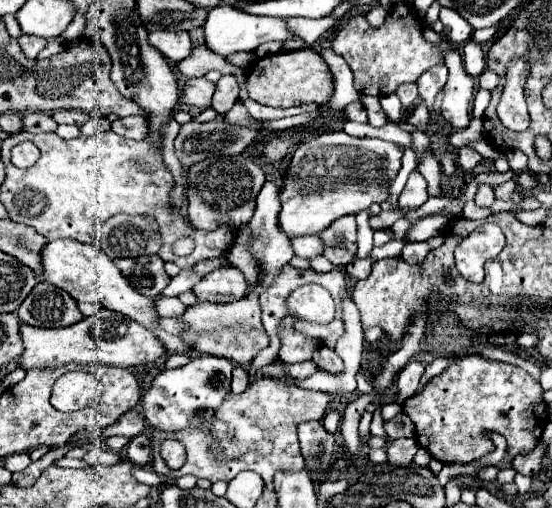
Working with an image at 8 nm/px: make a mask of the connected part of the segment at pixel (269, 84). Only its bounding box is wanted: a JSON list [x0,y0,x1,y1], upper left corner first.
[248,49,334,107]

